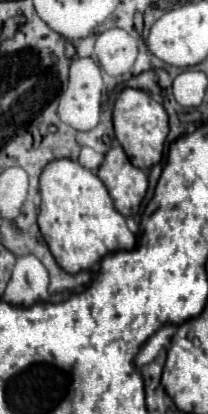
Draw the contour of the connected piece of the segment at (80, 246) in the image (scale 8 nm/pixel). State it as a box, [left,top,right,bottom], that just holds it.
[40,158,136,274]

